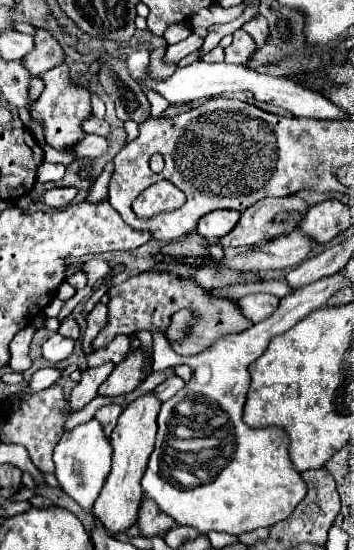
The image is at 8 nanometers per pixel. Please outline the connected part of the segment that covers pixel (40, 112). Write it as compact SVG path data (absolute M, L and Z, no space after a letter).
M60 64L60 66L54 66L42 74L38 74L38 78L42 78L44 82L44 90L40 94L40 98L34 102L32 106L32 114L36 118L42 120L44 124L44 136L46 136L46 142L52 146L52 148L68 148L72 144L76 144L78 140L82 140L82 136L86 136L80 128L82 120L90 116L90 106L88 106L88 92L84 88L74 88L74 86L68 86L68 66L66 64Z

